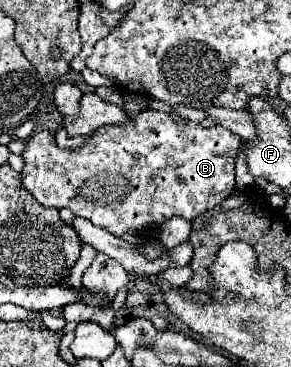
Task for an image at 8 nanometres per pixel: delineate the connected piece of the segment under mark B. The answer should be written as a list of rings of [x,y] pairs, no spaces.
[[[140,111],[124,125],[100,127],[92,139],[76,149],[60,149],[52,131],[38,131],[26,141],[22,187],[28,189],[44,207],[66,207],[74,215],[90,219],[94,225],[120,237],[130,229],[146,229],[150,223],[160,225],[178,215],[188,221],[210,211],[234,191],[234,159],[242,139],[232,131],[214,125],[200,127],[192,123],[178,123],[172,115],[162,111]]]

